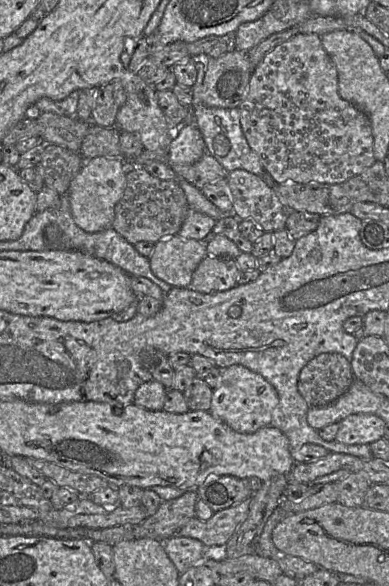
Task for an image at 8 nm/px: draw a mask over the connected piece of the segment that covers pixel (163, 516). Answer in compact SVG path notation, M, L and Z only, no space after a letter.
M187 490L180 497L163 501L155 514L135 526L135 539L150 538L164 542L176 535L181 527L196 517L198 500L196 490Z

